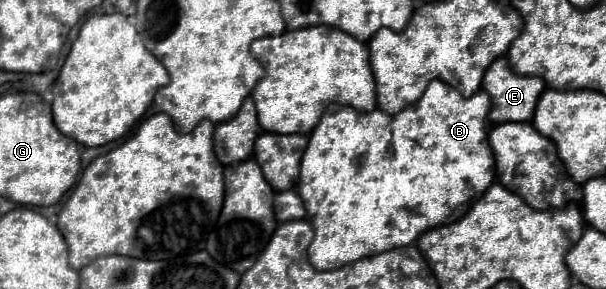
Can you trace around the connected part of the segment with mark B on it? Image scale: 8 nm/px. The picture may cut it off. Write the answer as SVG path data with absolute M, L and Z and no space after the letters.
M439 79L429 83L417 103L395 115L381 109L361 113L349 105L329 105L321 123L313 129L301 159L299 195L315 229L309 263L317 271L339 269L361 257L405 247L425 231L461 219L495 181L495 159L485 133L489 109L491 99L483 89L465 99Z

